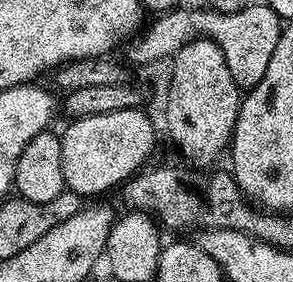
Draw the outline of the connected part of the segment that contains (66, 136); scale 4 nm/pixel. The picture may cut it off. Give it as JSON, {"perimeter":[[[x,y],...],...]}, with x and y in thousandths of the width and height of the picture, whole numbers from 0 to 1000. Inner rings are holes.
{"perimeter":[[[481,383],[447,390],[379,390],[379,404],[311,404],[235,433],[222,468],[205,472],[215,518],[215,631],[222,663],[280,702],[345,702],[355,681],[410,670],[430,638],[454,635],[512,578],[522,507],[536,482],[522,472],[522,426]]]}

